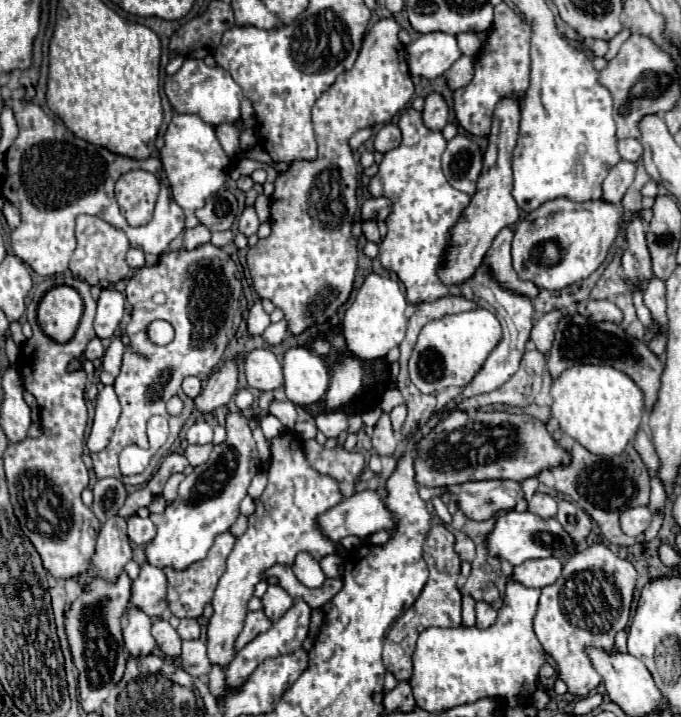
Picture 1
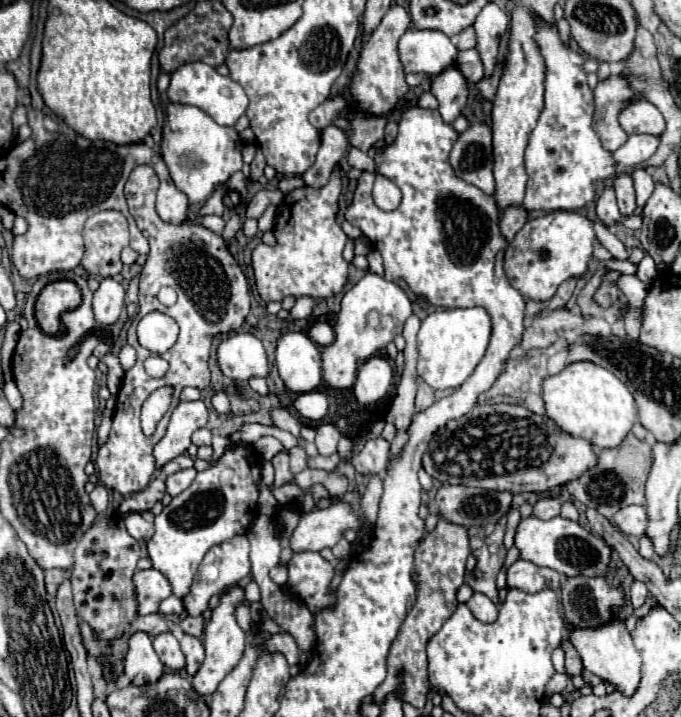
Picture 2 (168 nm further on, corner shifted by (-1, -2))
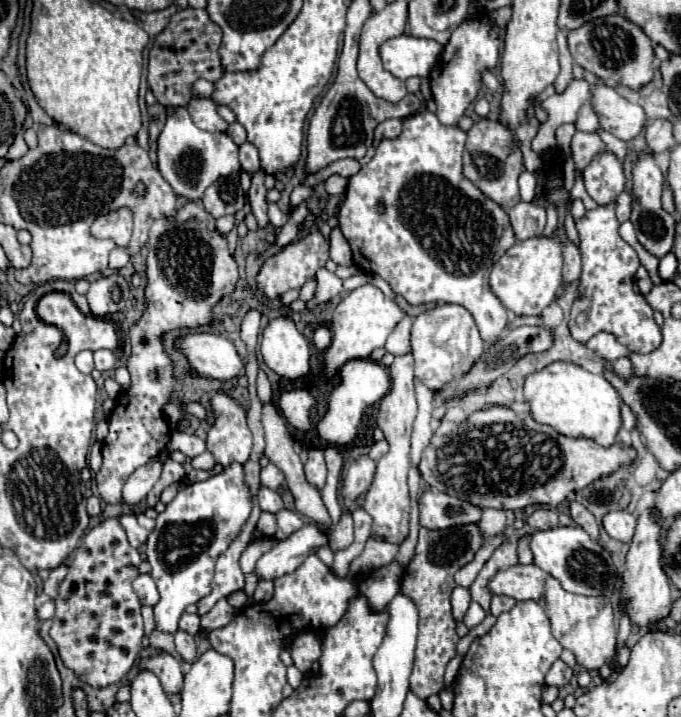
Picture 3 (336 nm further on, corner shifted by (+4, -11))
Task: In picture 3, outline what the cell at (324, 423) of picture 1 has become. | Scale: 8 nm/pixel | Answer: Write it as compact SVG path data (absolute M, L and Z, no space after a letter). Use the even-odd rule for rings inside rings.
M312 448L308 450L308 462L304 464L304 474L306 480L316 486L318 490L324 488L326 482L326 462L324 462L324 450Z

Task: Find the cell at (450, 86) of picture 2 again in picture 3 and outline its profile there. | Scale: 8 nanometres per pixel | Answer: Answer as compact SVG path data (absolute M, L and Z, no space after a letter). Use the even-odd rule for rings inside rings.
M476 12L472 18L464 20L456 32L452 34L450 42L444 46L442 56L438 58L438 64L430 72L430 86L432 86L432 96L438 104L436 116L440 118L442 124L456 126L462 114L466 112L468 104L476 100L478 90L482 86L482 72L496 66L500 60L500 40L502 40L504 30L494 24L492 18L488 18L482 12Z

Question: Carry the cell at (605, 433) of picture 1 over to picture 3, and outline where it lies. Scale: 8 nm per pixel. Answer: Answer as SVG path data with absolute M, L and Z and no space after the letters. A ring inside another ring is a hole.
M583 358L580 366L572 362L552 362L546 368L528 374L524 382L524 398L530 404L532 418L540 424L552 426L564 436L590 438L602 446L612 446L622 426L620 396L603 375L604 369L610 365L600 360L602 362Z

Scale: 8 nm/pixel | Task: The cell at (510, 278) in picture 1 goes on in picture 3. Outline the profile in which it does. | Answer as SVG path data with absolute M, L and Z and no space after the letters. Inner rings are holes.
M518 202L508 210L508 216L518 240L540 236L546 226L546 210L534 202Z

